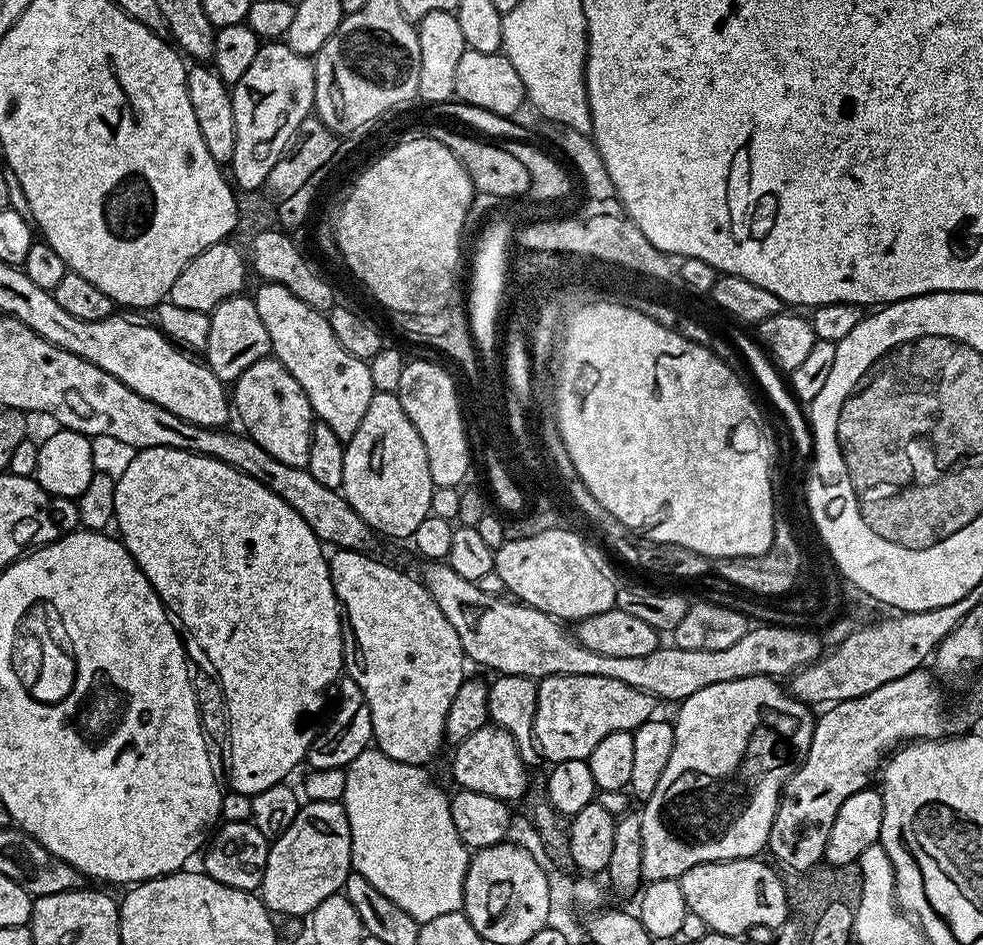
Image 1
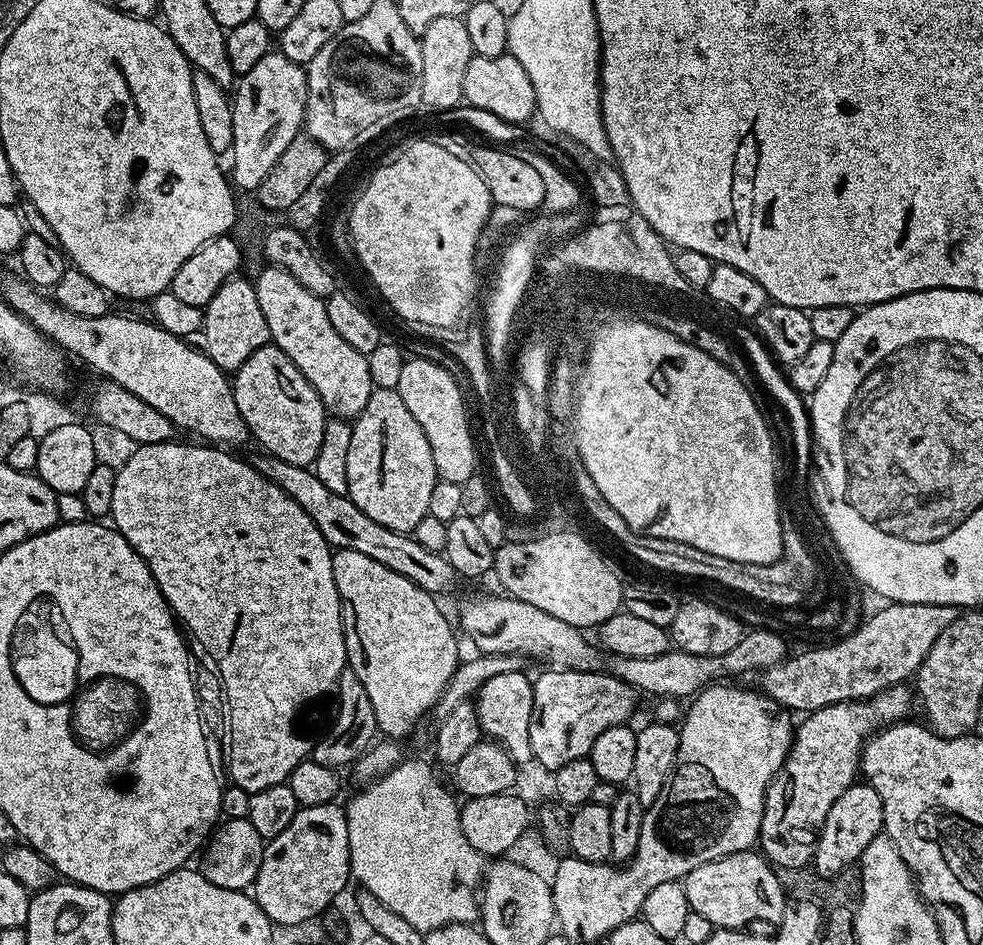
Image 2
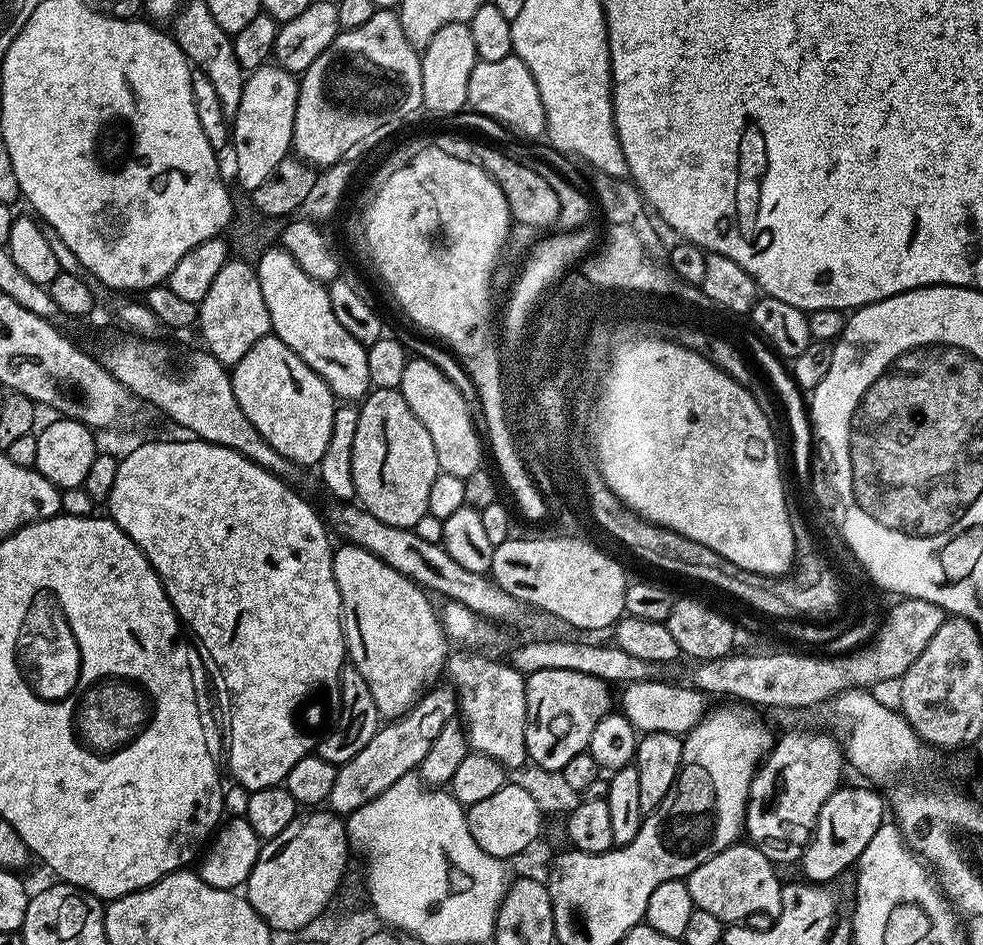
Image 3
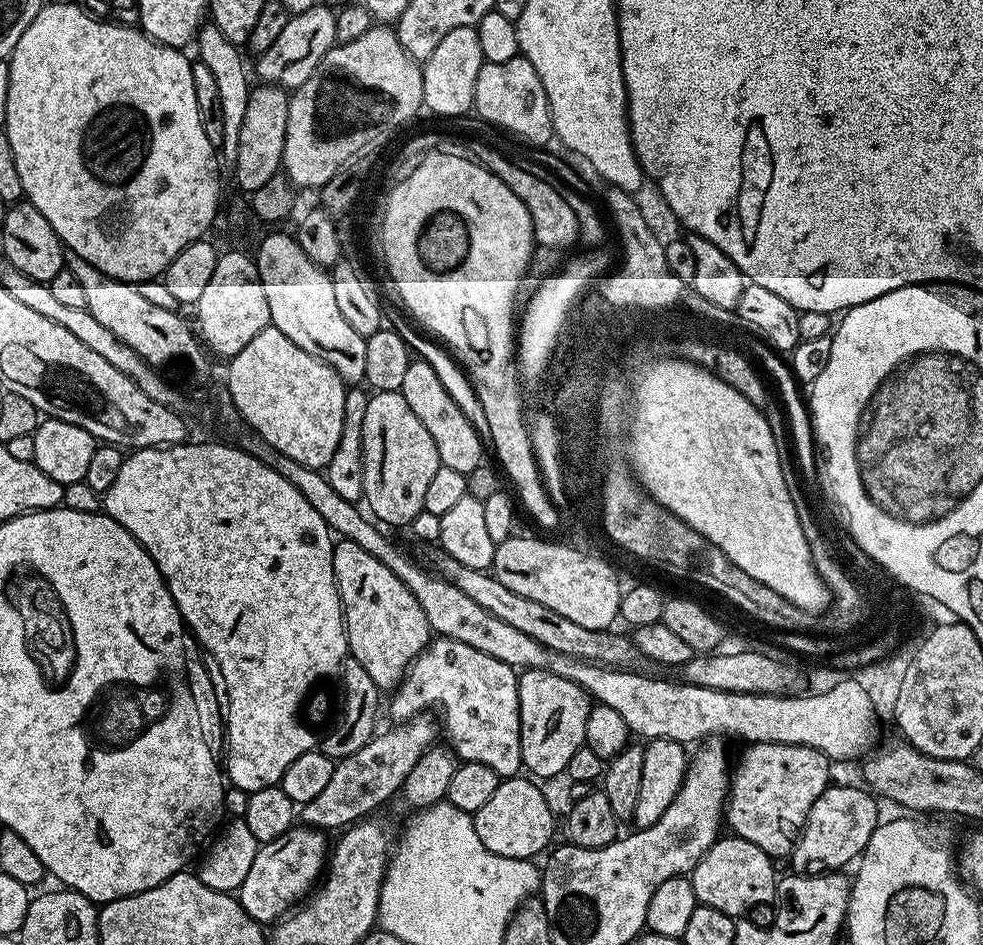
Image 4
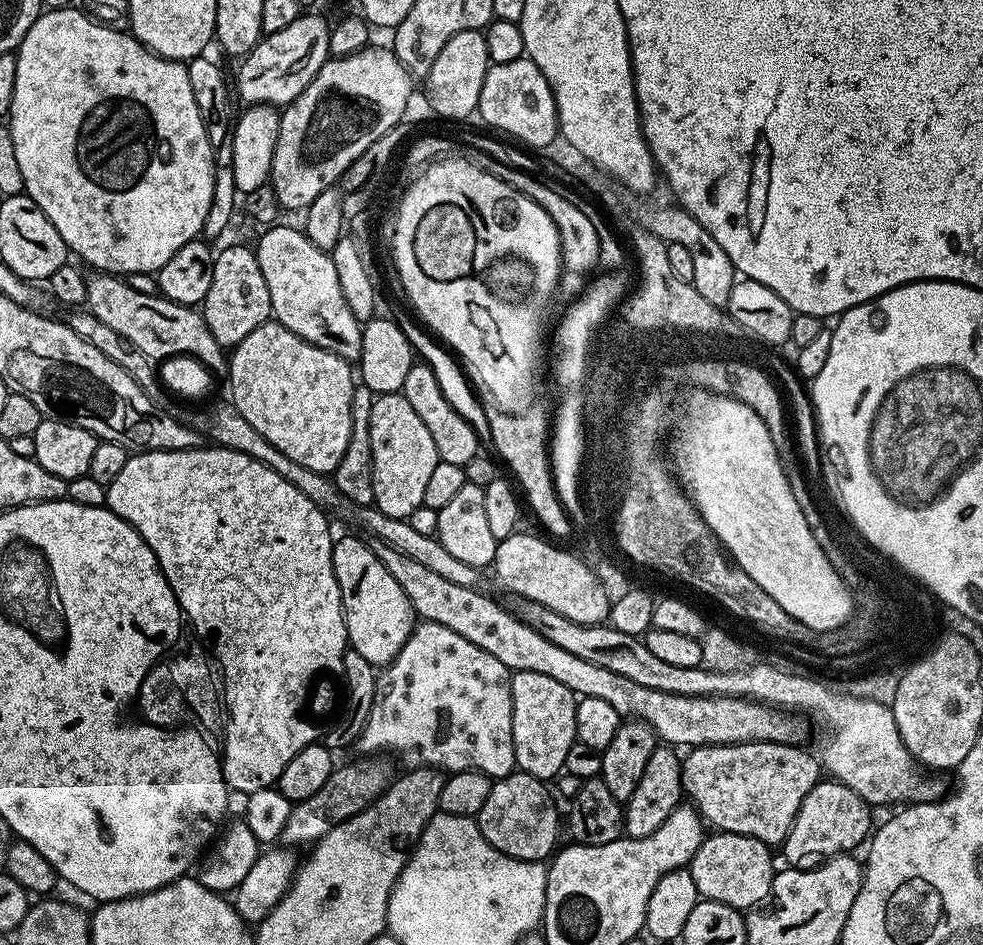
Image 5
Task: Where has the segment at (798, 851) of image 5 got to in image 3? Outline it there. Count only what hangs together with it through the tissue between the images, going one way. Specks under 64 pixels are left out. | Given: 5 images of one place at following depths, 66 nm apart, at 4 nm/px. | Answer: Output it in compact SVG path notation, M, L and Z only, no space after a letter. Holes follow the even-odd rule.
M841 786L834 794L830 794L830 798L826 798L818 814L816 829L812 831L812 838L804 845L802 865L804 864L803 879L805 881L824 886L843 877L847 873L844 871L851 864L853 867L859 861L862 850L866 850L866 845L870 843L870 838L874 838L874 834L878 834L880 825L885 823L885 797L883 800L880 797L883 795L875 787L863 787Z

